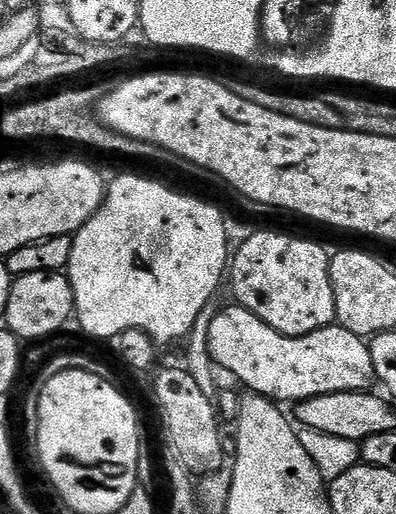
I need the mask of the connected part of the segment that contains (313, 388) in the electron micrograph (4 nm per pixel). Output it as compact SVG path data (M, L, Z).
M231 306L232 308L221 307L217 316L214 318L210 325L209 330L209 353L212 356L213 365L217 369L225 368L230 375L236 380L241 380L242 383L248 387L249 393L265 396L267 400L273 402L281 402L280 400L292 400L291 402L299 402L302 400L309 400L315 396L321 396L322 394L334 394L335 392L362 392L369 387L368 383L373 383L374 377L372 374L372 363L370 362L370 350L367 343L361 337L350 334L350 330L339 326L333 326L331 328L323 328L317 332L311 332L309 336L284 336L278 330L274 330L270 326L266 326L266 322L262 322L262 318L258 318L250 310L239 306Z

